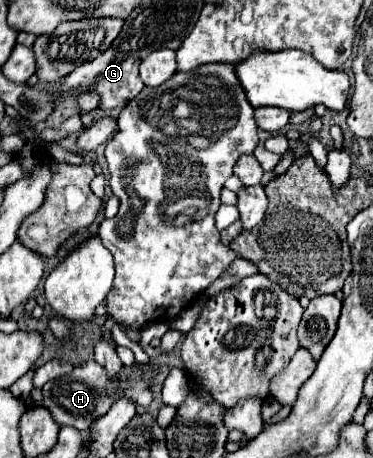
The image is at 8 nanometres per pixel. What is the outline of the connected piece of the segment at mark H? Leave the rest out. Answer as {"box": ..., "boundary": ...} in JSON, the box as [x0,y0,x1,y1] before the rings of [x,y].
{"box":[43,361,157,435],"boundary":[[[87,361],[79,367],[75,367],[71,373],[59,377],[59,379],[51,379],[43,385],[43,403],[49,409],[49,413],[53,415],[53,419],[63,427],[63,425],[71,425],[75,429],[79,429],[83,435],[89,431],[89,425],[105,415],[111,405],[125,397],[139,407],[149,407],[153,401],[153,393],[149,383],[153,381],[153,377],[157,375],[157,367],[151,363],[141,365],[141,363],[133,363],[127,367],[127,373],[123,373],[123,377],[117,377],[111,381],[111,377],[107,375],[107,371],[97,363],[97,361]]]}

